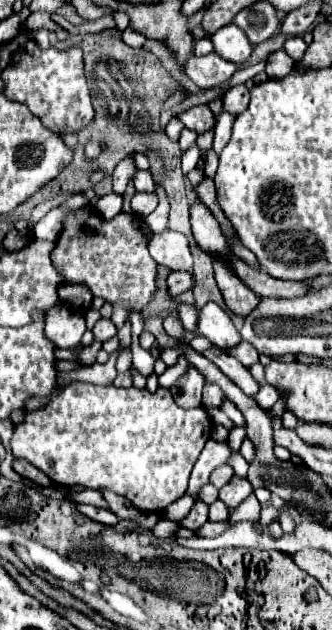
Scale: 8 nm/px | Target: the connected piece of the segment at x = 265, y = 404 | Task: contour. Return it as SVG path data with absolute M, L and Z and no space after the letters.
M262 384L260 394L256 394L256 398L254 398L254 400L256 400L264 410L270 410L270 408L272 408L272 404L274 404L278 398L280 398L278 388L274 388L272 384Z

